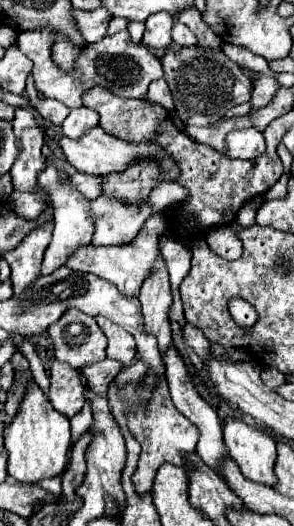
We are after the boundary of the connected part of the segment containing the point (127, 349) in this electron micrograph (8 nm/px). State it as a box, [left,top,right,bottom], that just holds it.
[97,318,135,366]

